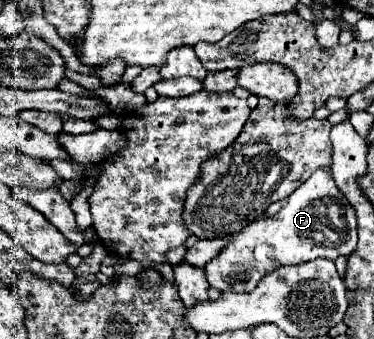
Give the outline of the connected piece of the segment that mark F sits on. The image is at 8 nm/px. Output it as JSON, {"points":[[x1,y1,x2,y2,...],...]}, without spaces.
{"points":[[320,168,288,196,286,206,276,216,256,220,234,234,224,250,204,266,204,272,208,284,220,292,250,292,278,266,304,264,316,258,336,260,338,256,350,256,356,248,356,240,356,214,334,184,332,172]]}

